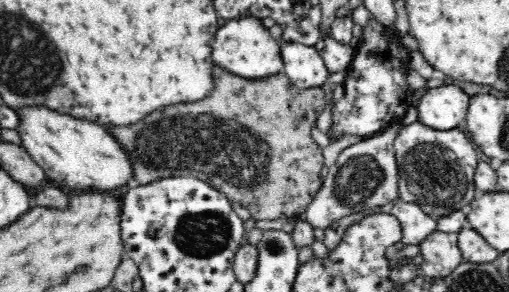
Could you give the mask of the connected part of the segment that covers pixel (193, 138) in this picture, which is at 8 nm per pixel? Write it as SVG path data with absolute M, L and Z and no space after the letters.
M216 66L216 90L211 97L204 102L170 106L137 125L108 128L132 155L136 184L146 185L173 177L198 178L224 194L232 204L246 208L256 222L278 218L300 221L322 185L322 148L313 141L310 130L326 108L324 89L301 89L284 73L268 82L252 82Z

